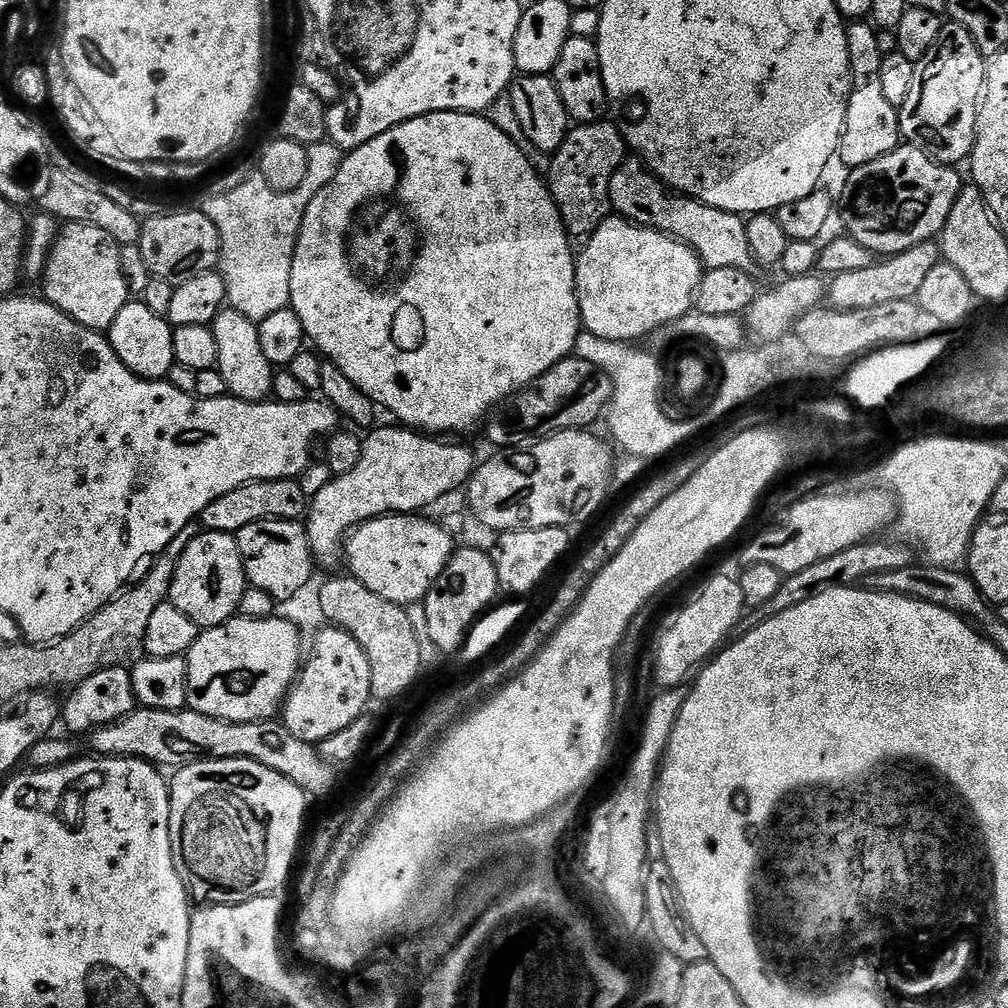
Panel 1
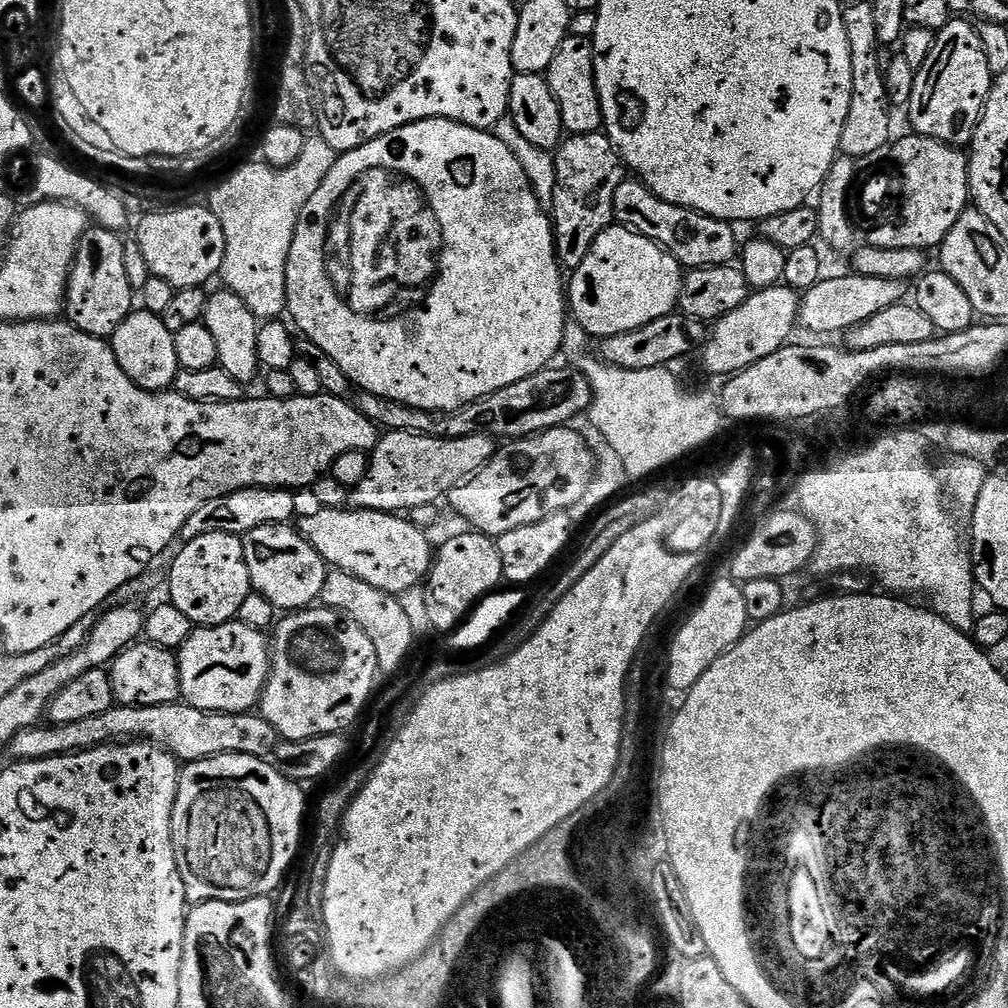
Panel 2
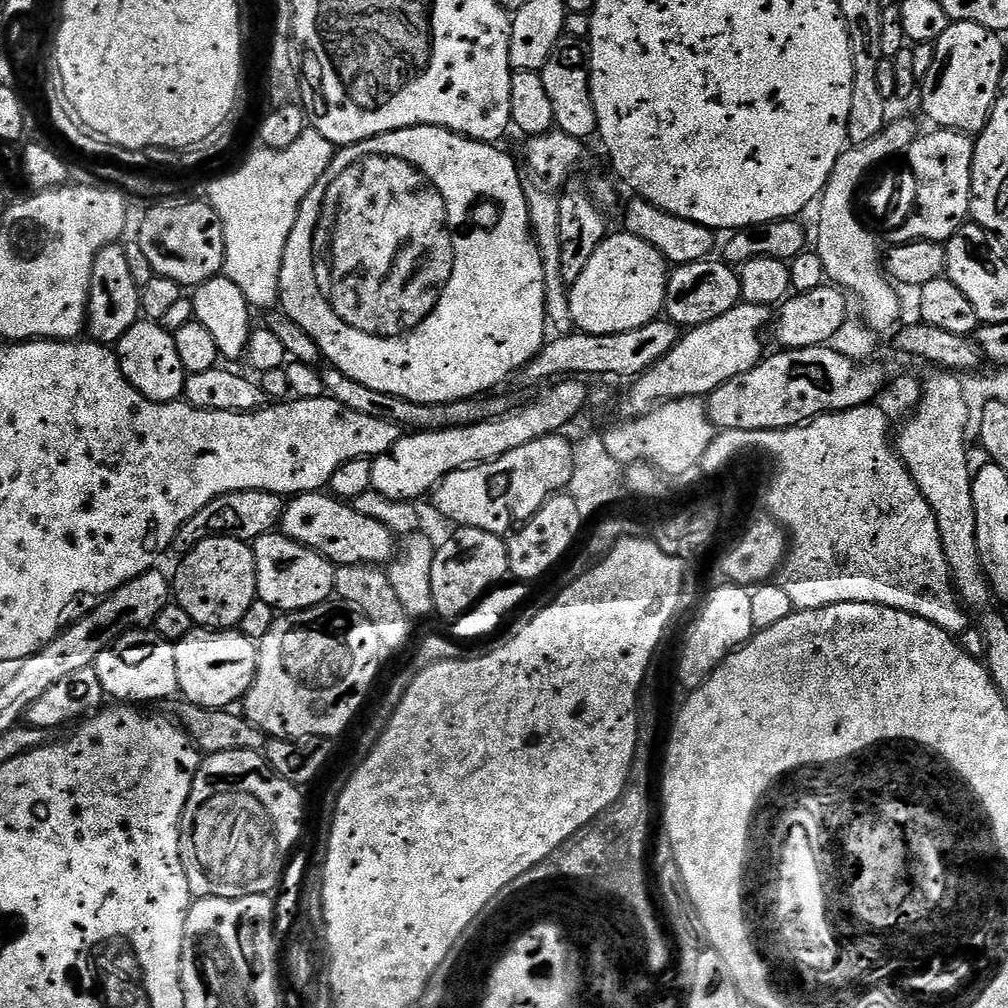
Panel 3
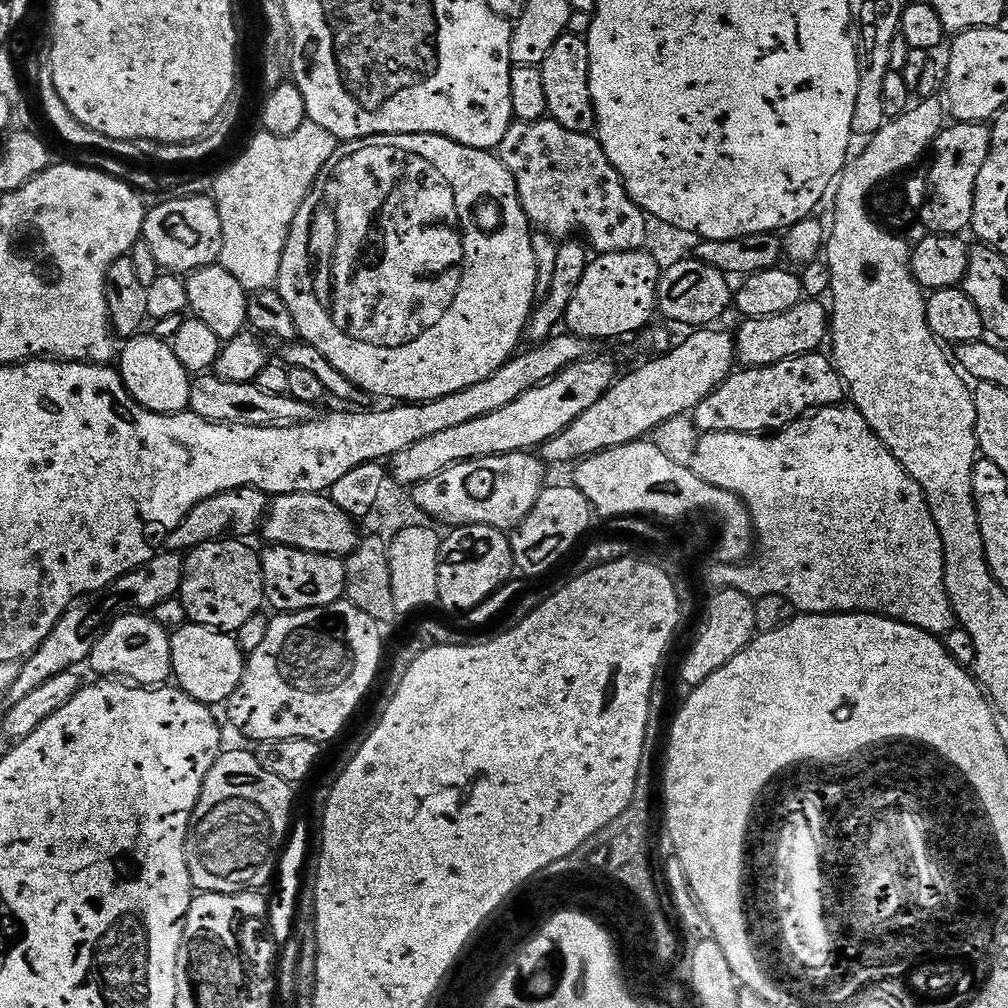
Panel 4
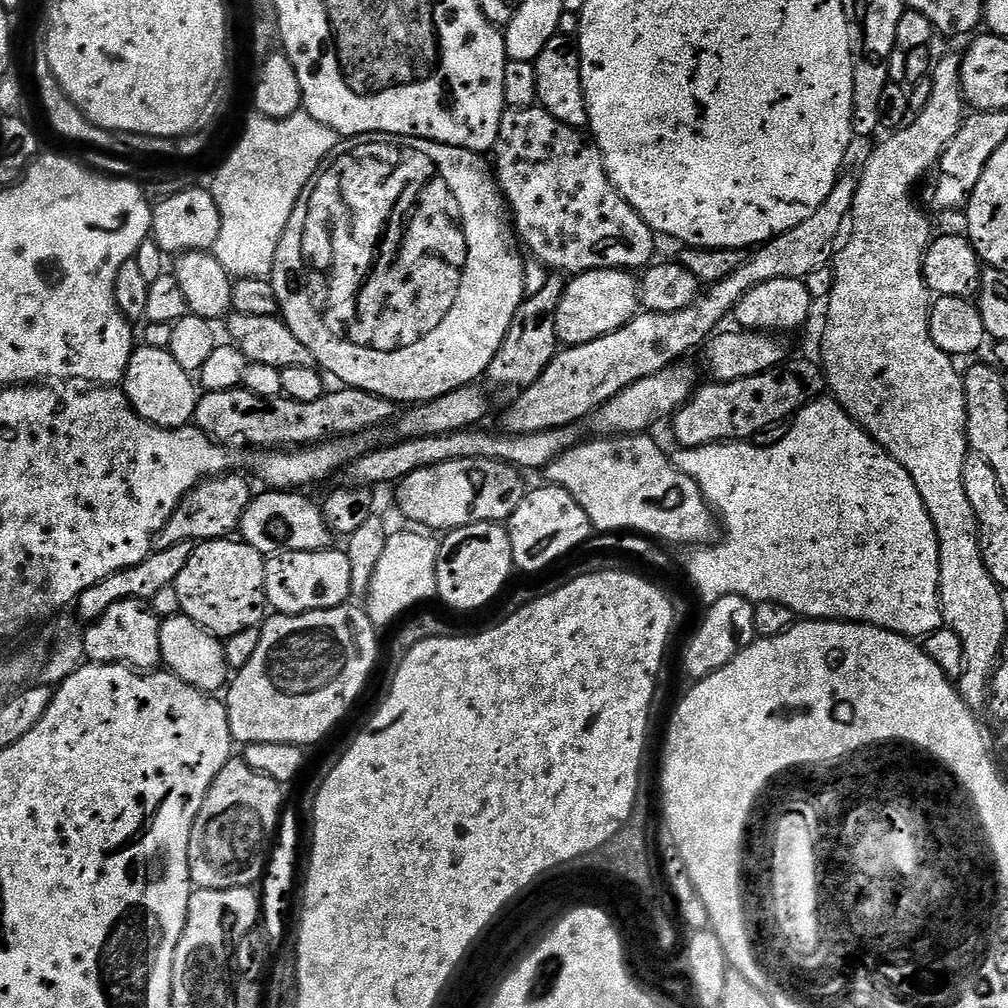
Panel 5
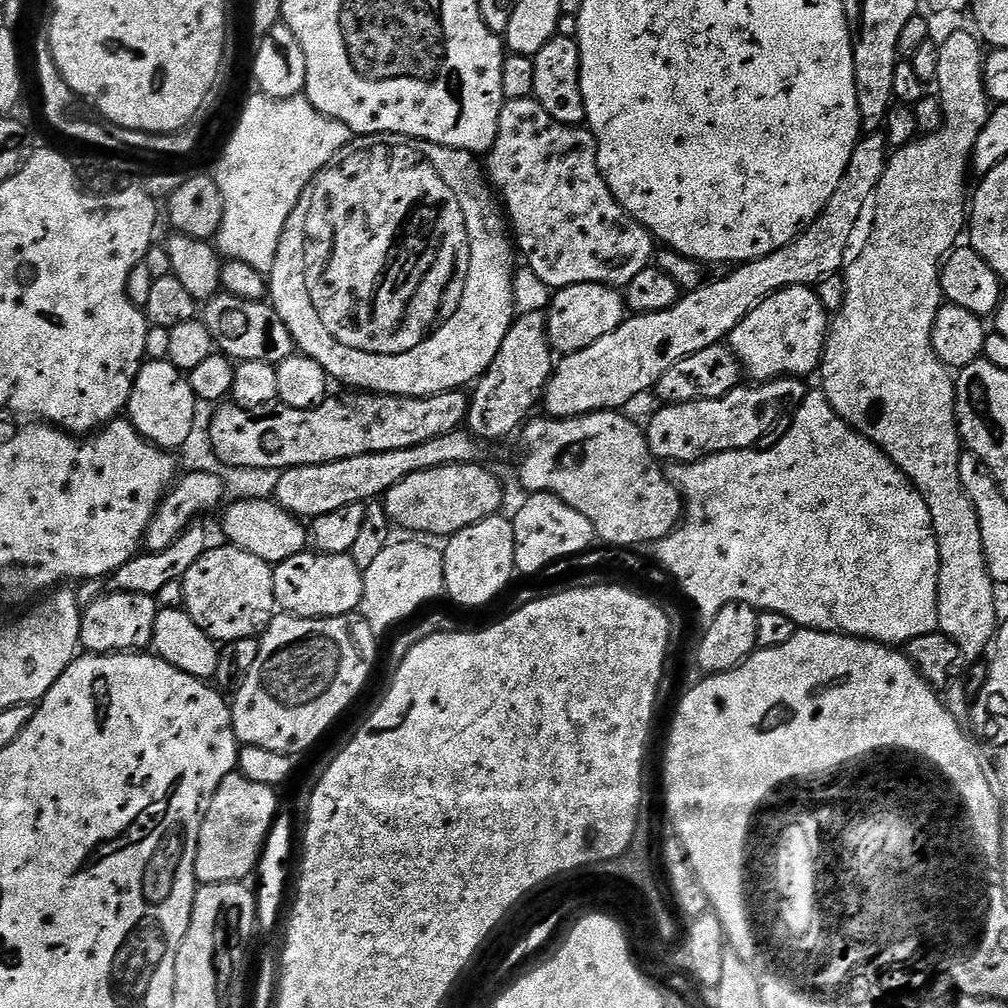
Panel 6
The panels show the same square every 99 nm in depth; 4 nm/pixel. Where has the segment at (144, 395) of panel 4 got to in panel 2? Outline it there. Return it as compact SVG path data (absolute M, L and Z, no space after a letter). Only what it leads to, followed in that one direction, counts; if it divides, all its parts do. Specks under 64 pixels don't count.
M134 310L110 337L114 358L118 358L118 366L122 366L122 370L126 370L126 374L140 388L145 388L148 392L171 389L181 370L172 334L170 330L166 330L161 317L155 316L152 312Z

